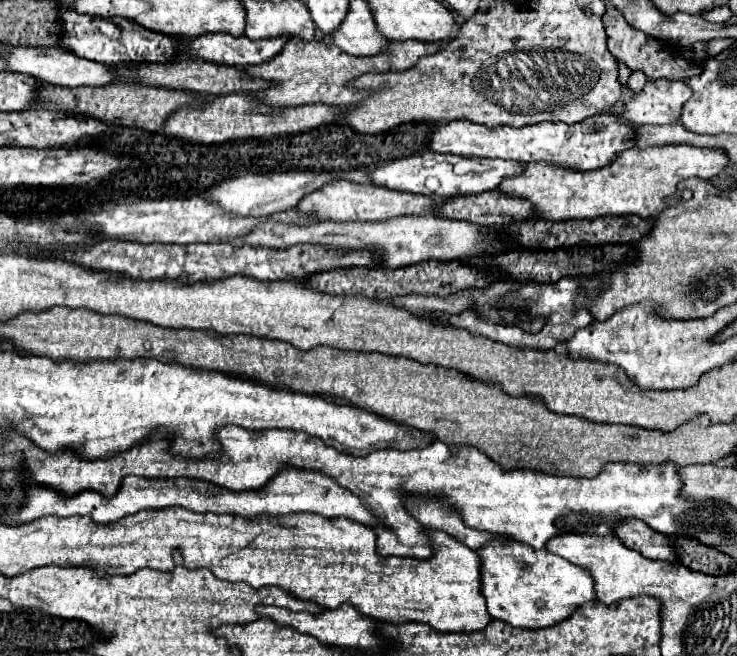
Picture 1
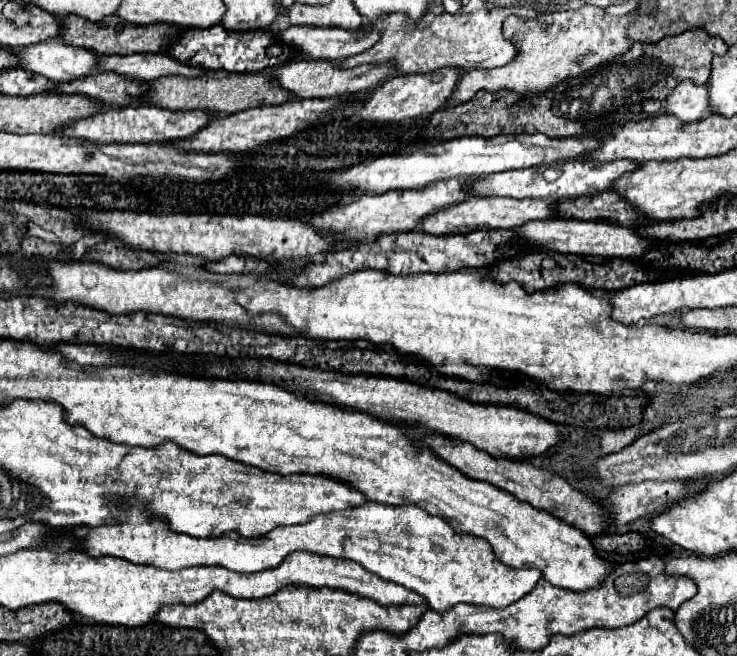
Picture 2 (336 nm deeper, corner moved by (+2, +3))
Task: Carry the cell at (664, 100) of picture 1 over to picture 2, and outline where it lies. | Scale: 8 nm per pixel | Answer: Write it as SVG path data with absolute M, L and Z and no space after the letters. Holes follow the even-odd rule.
M683 81L665 101L667 111L681 121L701 121L711 113L707 85L695 85L693 81Z

